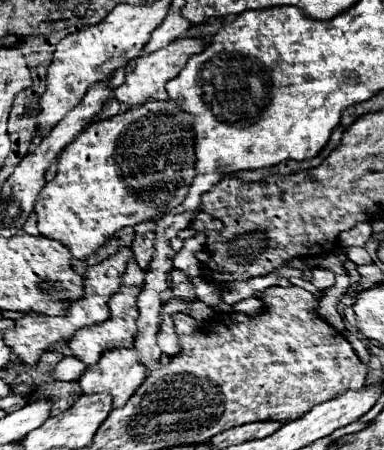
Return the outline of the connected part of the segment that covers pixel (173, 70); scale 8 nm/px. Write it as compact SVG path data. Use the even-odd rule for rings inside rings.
M178 39L172 41L170 45L154 51L154 53L142 53L132 65L130 71L126 71L126 81L122 87L116 89L116 99L128 107L140 107L146 101L166 101L168 93L166 93L166 83L170 79L174 79L186 65L186 61L200 53L204 49L200 39Z

